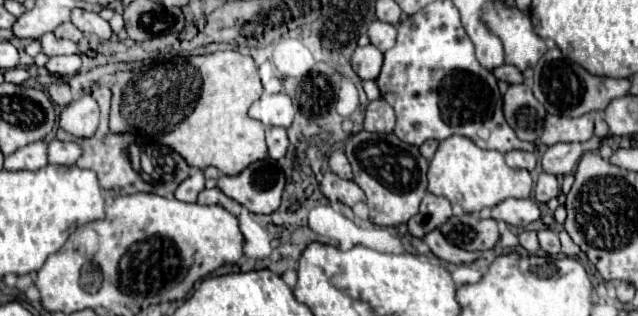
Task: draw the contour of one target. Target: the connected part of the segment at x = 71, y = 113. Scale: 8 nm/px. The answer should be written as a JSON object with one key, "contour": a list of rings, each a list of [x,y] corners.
{"contour":[[[84,94],[60,112],[60,128],[76,138],[92,138],[98,126],[98,104],[90,94]]]}

